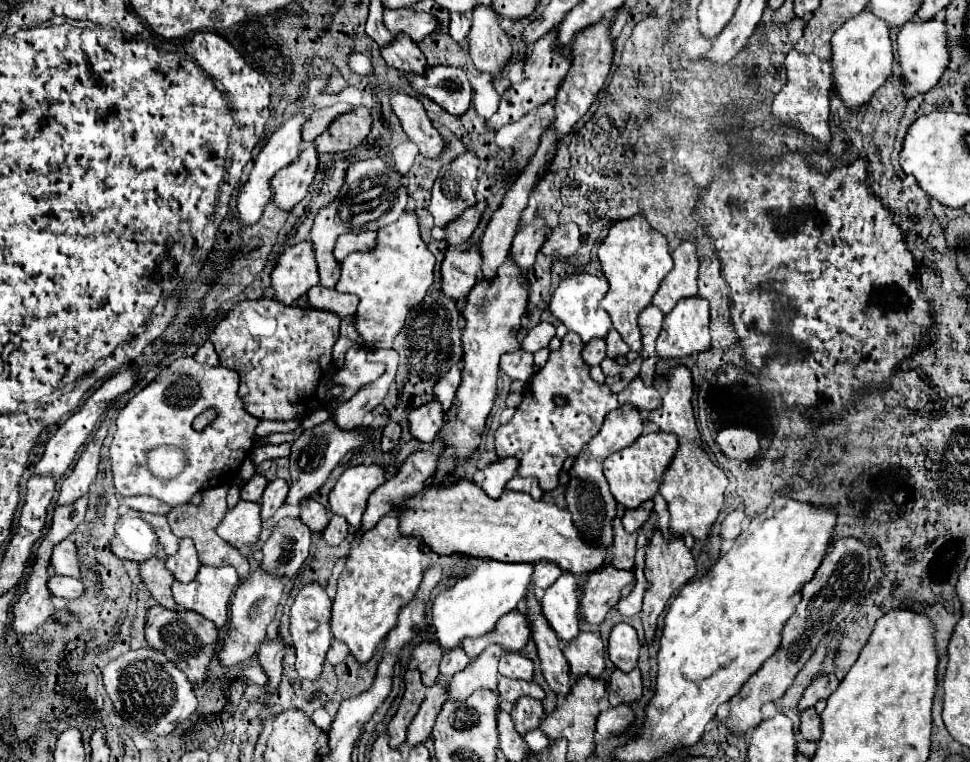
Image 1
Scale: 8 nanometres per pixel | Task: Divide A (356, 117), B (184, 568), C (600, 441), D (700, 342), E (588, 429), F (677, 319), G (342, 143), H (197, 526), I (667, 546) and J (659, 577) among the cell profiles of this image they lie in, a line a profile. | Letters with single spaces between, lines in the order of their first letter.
A G
B
C
D F
E
H
I J

